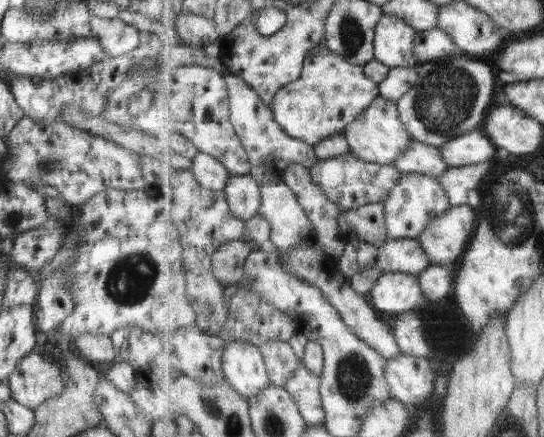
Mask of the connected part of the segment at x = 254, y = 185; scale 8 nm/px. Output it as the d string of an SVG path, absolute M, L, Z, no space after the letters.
M254 175L233 176L226 190L235 216L247 221L261 215L264 207L263 186Z

